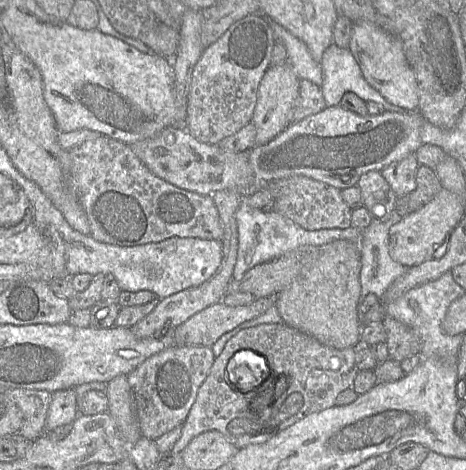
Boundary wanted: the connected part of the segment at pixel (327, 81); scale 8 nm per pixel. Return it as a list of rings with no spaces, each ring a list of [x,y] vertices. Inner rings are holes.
[[[331,44],[324,51],[320,64],[323,69],[321,89],[326,107],[339,106],[343,95],[352,92],[365,102],[373,101],[382,105],[385,111],[405,112],[404,109],[389,103],[366,81],[348,48]]]

